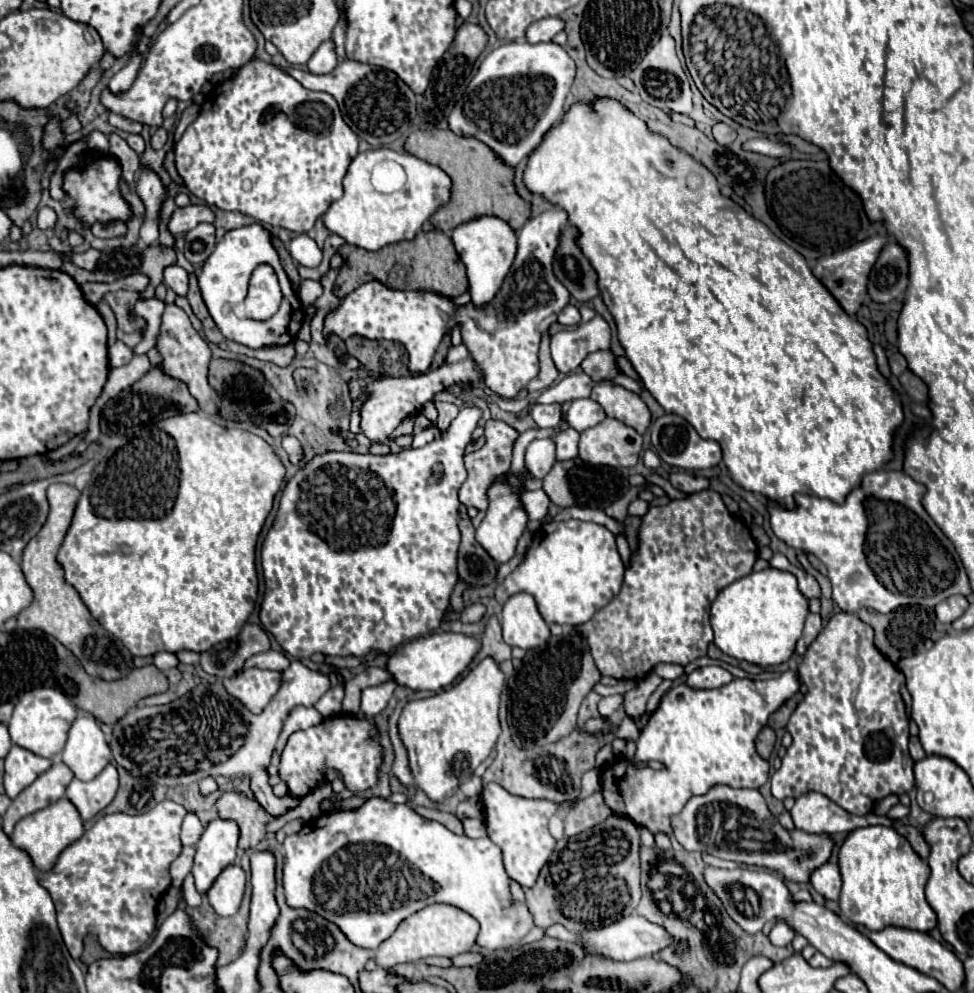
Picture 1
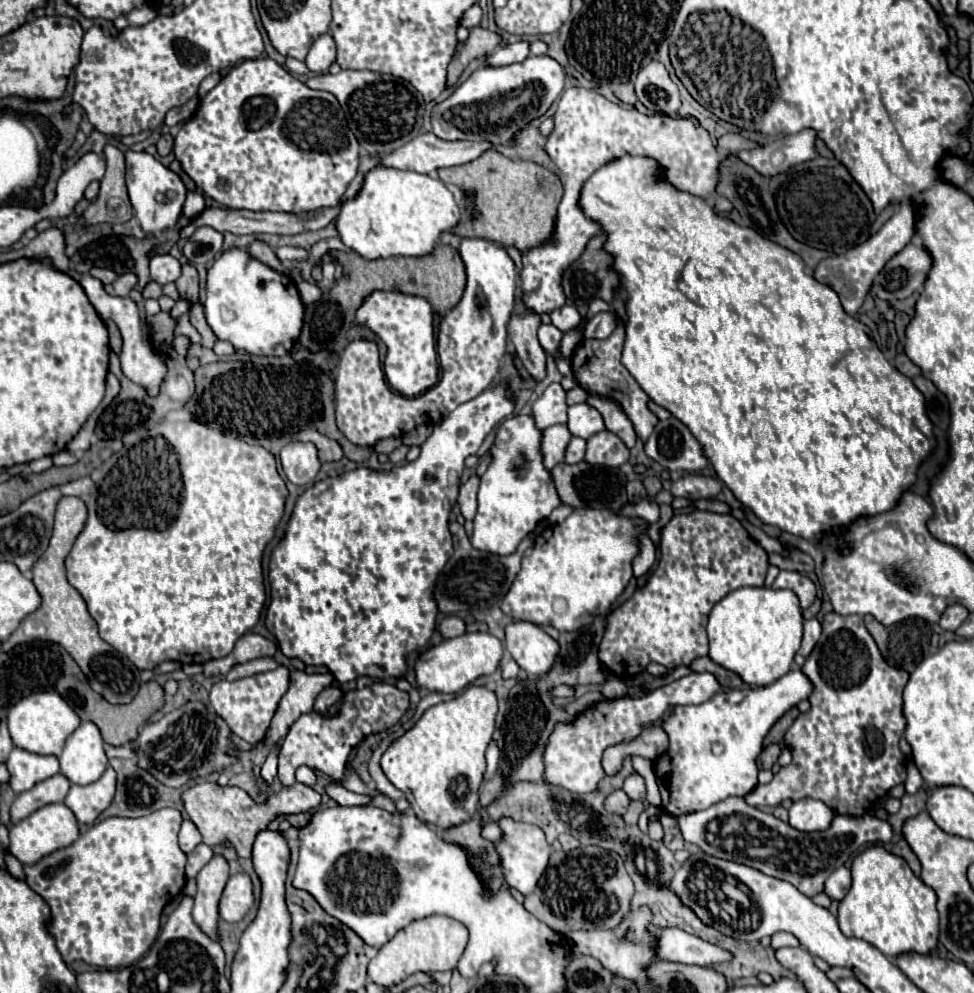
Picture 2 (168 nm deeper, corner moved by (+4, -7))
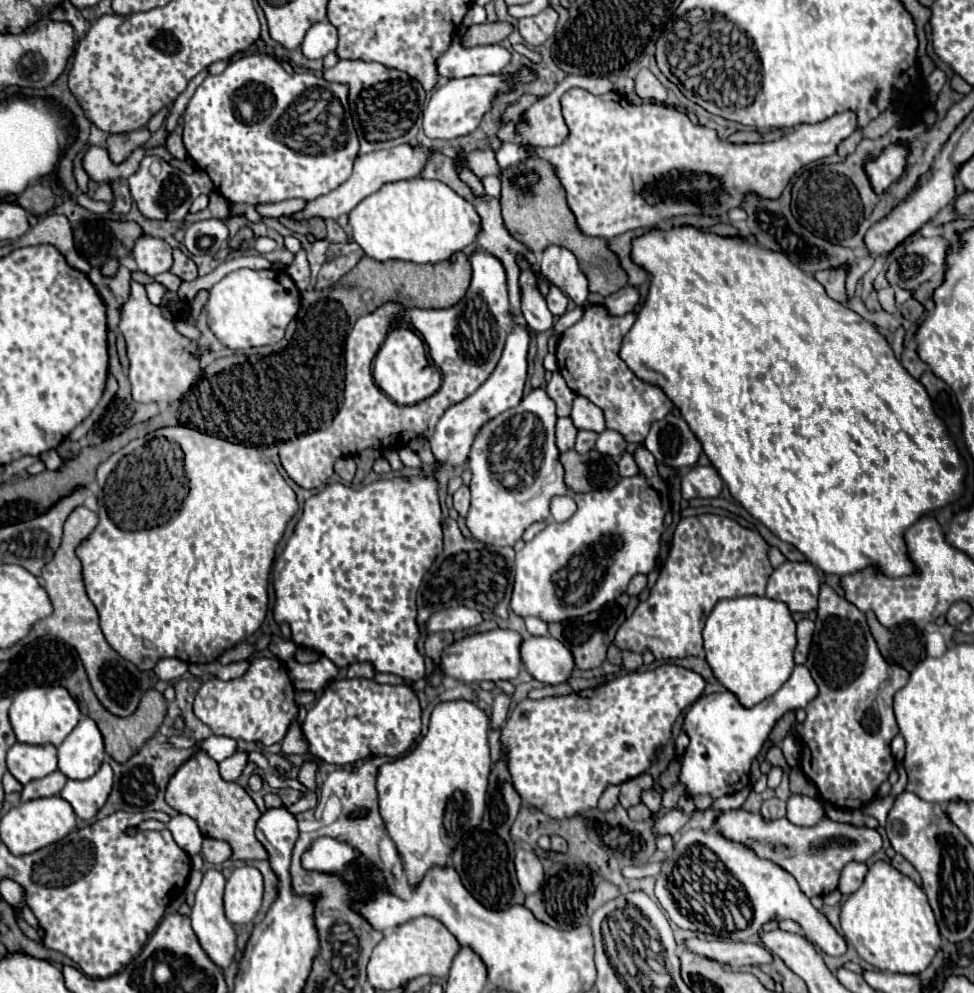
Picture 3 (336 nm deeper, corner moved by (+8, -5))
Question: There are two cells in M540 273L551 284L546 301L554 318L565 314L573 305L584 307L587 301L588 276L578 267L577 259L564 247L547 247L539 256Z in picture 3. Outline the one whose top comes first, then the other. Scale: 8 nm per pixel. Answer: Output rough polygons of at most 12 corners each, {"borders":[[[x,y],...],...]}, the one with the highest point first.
{"borders":[[[547,247],[540,273],[584,307],[588,276],[564,247]],[[551,285],[546,301],[553,317],[570,308],[567,295]]]}

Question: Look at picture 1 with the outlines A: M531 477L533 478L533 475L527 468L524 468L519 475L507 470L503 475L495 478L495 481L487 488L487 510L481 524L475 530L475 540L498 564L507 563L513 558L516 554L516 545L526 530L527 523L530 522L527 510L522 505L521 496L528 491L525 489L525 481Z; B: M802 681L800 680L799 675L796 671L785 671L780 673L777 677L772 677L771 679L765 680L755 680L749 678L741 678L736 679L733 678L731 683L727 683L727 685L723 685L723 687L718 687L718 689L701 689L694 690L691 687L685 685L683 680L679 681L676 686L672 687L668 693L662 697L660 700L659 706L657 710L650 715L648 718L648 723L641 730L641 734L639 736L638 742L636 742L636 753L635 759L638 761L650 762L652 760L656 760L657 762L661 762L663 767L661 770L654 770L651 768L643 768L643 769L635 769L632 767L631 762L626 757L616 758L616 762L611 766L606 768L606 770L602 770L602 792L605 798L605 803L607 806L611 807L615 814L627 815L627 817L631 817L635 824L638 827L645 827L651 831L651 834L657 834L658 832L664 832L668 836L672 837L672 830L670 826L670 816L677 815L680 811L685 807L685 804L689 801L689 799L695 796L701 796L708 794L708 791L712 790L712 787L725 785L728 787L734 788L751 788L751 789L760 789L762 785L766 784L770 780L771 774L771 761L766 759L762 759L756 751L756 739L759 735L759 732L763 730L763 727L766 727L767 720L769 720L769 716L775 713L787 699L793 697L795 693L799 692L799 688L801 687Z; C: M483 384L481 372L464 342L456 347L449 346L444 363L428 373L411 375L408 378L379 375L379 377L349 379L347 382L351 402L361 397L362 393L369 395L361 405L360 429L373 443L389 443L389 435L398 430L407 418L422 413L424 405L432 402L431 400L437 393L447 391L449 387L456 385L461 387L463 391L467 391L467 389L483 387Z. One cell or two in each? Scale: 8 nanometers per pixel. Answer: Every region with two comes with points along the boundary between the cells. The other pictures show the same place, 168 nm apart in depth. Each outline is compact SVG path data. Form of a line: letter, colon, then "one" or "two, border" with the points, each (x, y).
A: one
B: one
C: one

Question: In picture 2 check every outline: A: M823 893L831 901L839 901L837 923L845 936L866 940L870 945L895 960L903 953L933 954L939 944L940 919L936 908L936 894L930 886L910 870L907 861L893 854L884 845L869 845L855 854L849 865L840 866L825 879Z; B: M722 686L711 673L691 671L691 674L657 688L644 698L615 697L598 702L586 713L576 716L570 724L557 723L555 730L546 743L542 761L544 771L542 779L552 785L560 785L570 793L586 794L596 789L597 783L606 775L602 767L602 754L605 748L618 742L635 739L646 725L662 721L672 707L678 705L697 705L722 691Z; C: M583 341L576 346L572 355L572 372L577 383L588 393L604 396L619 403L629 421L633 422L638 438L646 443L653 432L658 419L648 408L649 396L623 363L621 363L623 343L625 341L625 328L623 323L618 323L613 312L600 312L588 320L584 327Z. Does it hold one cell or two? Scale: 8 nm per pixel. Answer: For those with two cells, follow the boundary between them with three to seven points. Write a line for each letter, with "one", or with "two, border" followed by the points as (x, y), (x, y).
A: two, border (849, 865), (851, 881), (840, 901)
B: one
C: two, border (618, 323), (612, 332), (603, 339), (583, 339)

